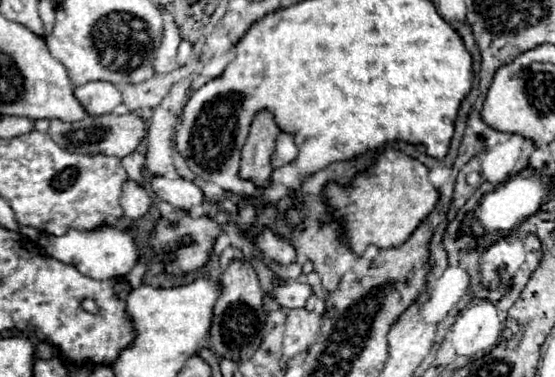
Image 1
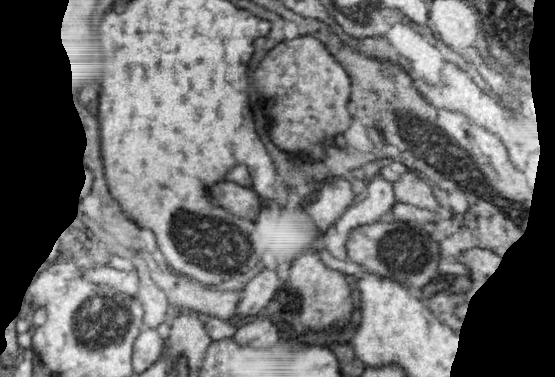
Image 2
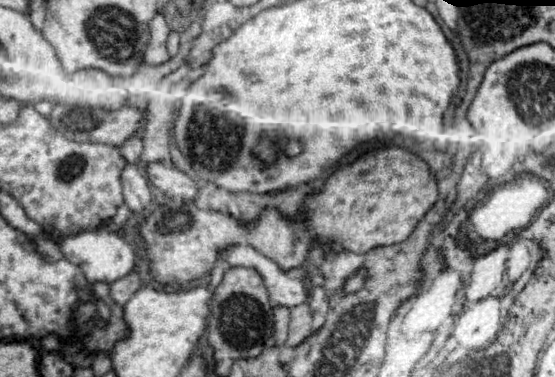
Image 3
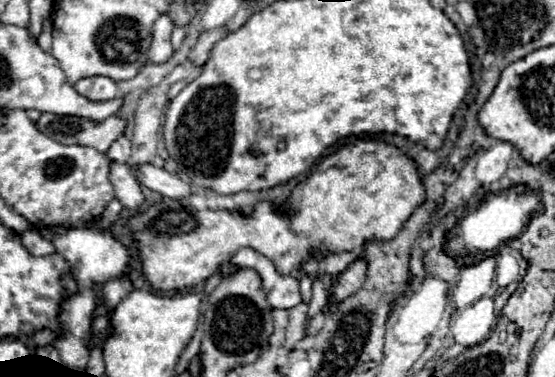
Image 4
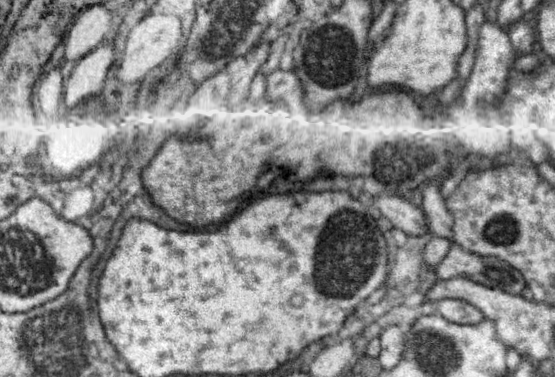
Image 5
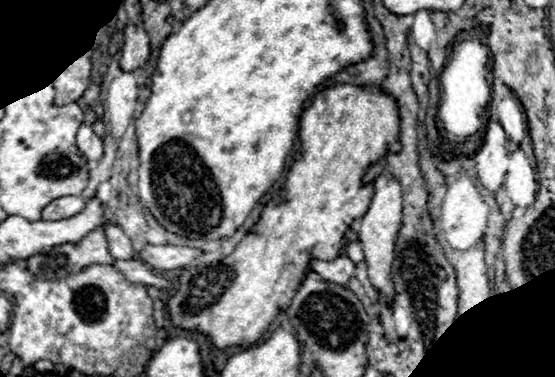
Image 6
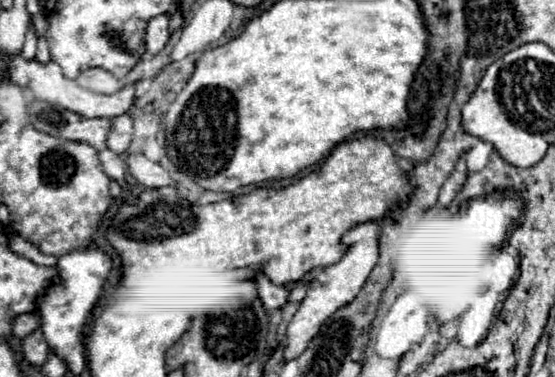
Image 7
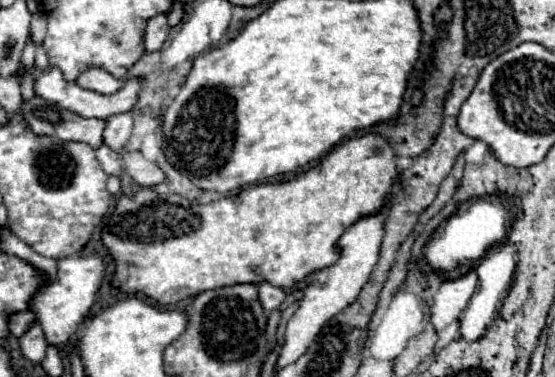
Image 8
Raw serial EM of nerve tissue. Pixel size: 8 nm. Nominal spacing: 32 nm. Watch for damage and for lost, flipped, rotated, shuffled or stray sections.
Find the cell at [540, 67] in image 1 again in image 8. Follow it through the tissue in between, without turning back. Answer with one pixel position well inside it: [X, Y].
[524, 104]

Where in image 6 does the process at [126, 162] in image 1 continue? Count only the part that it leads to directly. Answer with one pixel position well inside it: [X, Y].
[121, 248]

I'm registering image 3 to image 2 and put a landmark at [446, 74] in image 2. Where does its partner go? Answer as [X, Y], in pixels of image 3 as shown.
[425, 330]

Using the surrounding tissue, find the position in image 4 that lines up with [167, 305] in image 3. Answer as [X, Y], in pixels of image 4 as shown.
[162, 307]

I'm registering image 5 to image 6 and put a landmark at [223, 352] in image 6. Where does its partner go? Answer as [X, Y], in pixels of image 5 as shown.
[427, 102]

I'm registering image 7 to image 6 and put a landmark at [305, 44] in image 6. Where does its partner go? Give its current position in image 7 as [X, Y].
[380, 90]

